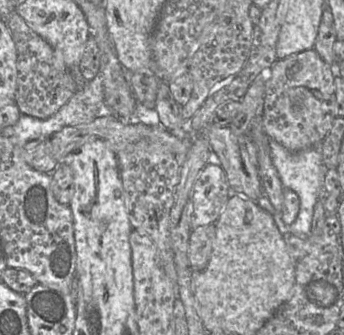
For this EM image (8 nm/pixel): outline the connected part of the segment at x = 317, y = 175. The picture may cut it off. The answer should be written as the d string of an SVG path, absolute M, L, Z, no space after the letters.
M272 139L269 141L269 146L273 165L278 172L283 187L293 190L299 197L299 212L294 222L291 225L286 225L283 222L281 213L275 210L267 196L262 195L257 200L257 204L272 215L278 230L283 235L308 236L310 235L315 204L323 196L325 166L320 148L313 147L291 152Z

